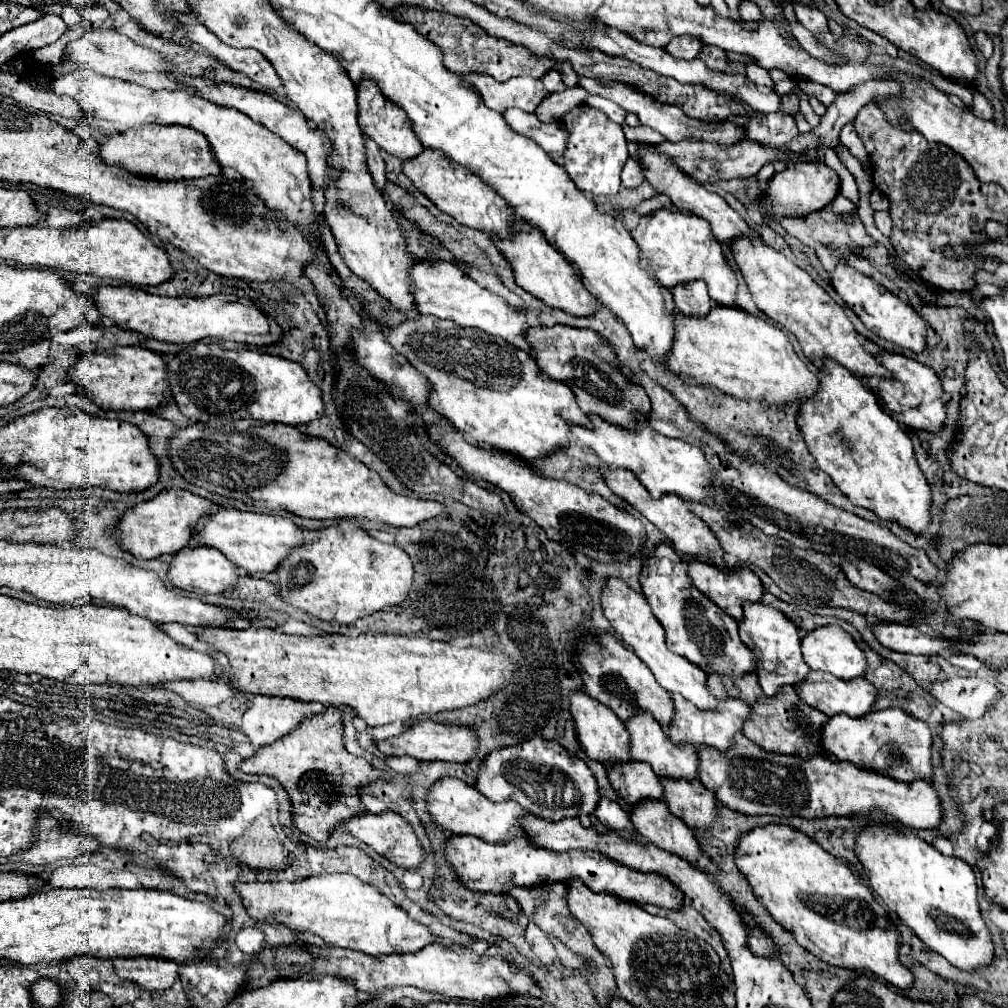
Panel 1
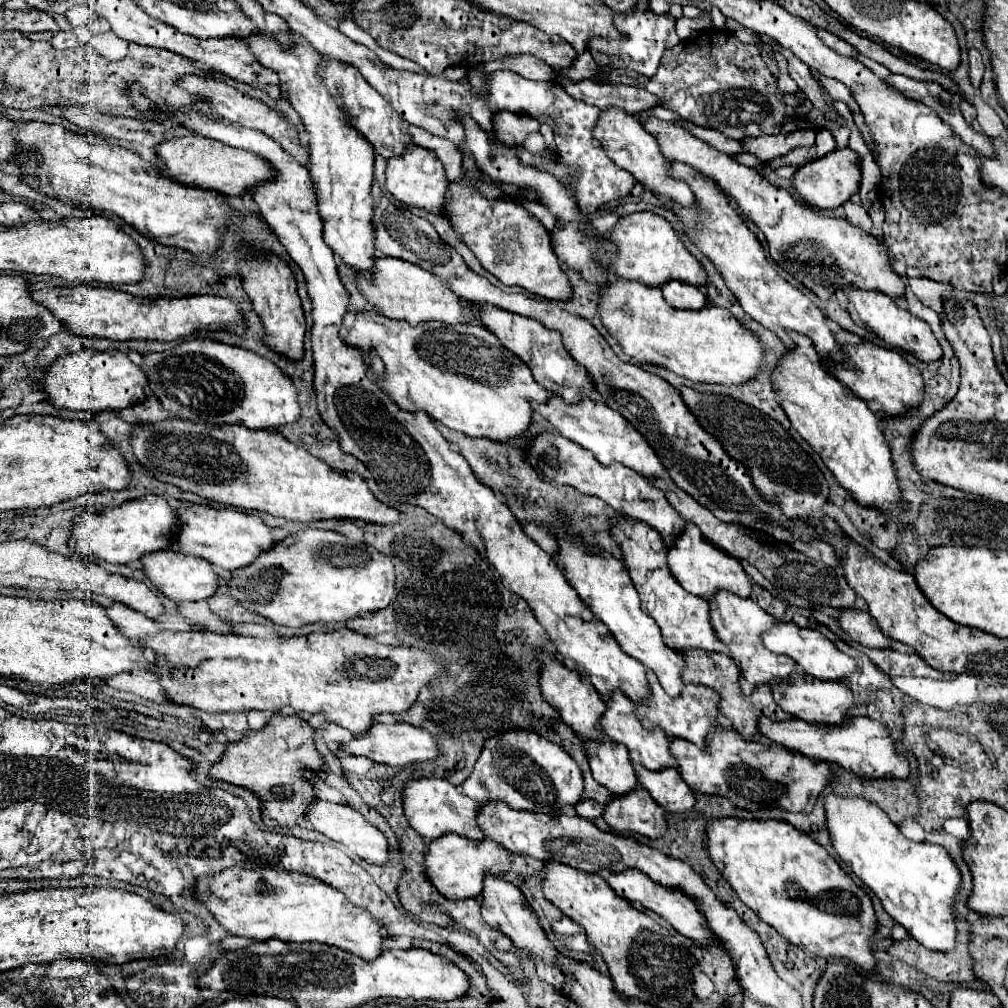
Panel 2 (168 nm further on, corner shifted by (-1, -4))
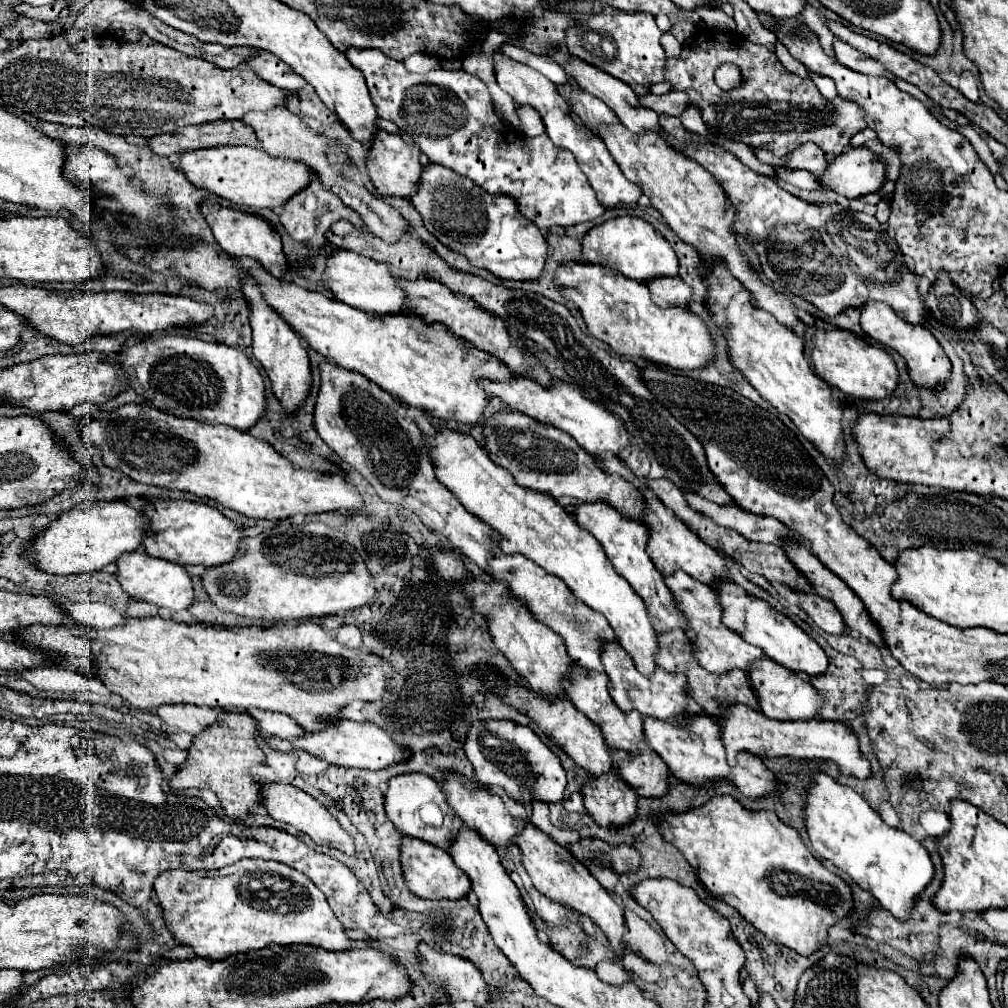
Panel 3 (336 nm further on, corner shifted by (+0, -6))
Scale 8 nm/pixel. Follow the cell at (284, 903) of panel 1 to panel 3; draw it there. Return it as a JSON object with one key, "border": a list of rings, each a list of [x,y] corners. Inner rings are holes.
{"border":[[[241,859],[229,867],[215,871],[163,871],[155,883],[153,891],[163,909],[165,925],[179,945],[189,947],[195,957],[203,959],[227,959],[229,955],[259,951],[269,945],[313,945],[329,951],[339,951],[353,947],[353,941],[345,935],[343,925],[335,919],[325,895],[307,879],[307,875],[277,863],[263,859]]]}

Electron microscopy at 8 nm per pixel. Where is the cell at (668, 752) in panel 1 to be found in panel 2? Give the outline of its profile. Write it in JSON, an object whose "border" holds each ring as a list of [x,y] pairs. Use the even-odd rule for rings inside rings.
{"border":[[[616,693],[616,697],[612,701],[606,703],[606,713],[604,713],[604,733],[608,733],[608,737],[616,743],[626,745],[632,761],[636,765],[642,765],[650,771],[660,771],[660,769],[676,769],[678,761],[676,757],[670,753],[670,743],[672,739],[660,729],[656,727],[654,731],[648,731],[642,721],[634,715],[636,705],[632,705],[632,701],[628,701],[628,697],[624,697],[624,693]]]}

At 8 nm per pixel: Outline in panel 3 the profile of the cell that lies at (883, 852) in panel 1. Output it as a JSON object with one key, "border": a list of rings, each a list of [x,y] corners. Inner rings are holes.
{"border":[[[815,773],[807,785],[803,821],[813,849],[823,859],[847,873],[895,917],[907,919],[911,915],[915,897],[927,887],[933,875],[931,857],[919,841],[901,829],[889,827],[861,795],[825,773]]]}

